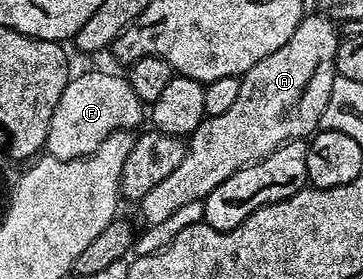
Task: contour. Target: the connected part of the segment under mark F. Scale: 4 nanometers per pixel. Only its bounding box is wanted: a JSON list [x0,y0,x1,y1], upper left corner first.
[45,71,144,159]

